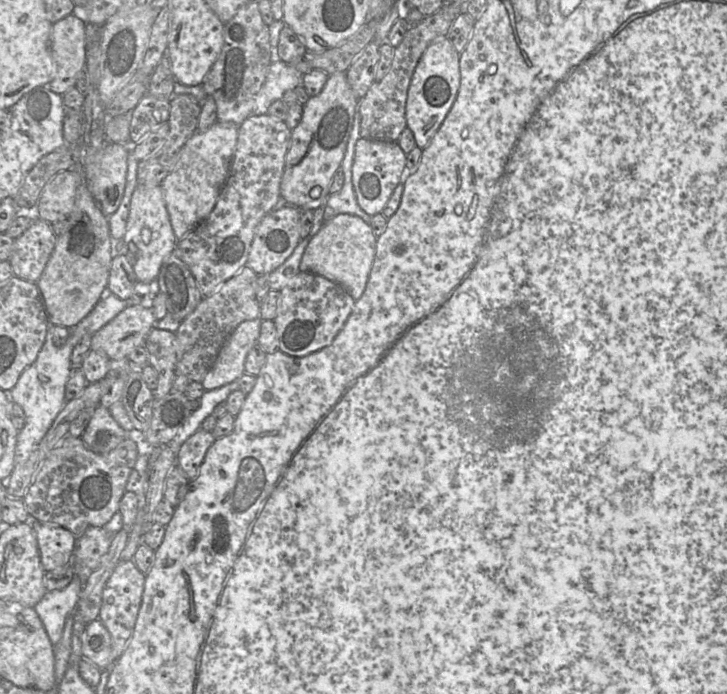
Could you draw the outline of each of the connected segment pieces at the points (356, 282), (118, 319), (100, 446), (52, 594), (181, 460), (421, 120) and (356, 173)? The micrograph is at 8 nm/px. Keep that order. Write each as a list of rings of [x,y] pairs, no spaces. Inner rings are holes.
[[[338,214],[312,237],[300,263],[301,272],[311,272],[342,286],[353,300],[363,295],[375,260],[377,237],[370,224],[352,214]]]
[[[130,304],[92,335],[91,350],[105,353],[111,360],[127,358],[134,349],[146,344],[156,322],[152,308]]]
[[[99,405],[81,436],[86,447],[96,454],[106,454],[129,438],[125,431],[111,416],[109,410]]]
[[[74,577],[64,589],[47,591],[35,605],[34,610],[53,646],[62,637],[66,619],[71,615],[73,616],[82,589],[79,577]]]
[[[200,429],[181,445],[176,455],[176,463],[189,480],[198,475],[207,451],[214,441],[212,432]]]
[[[441,37],[428,45],[413,73],[406,101],[406,124],[412,131],[416,146],[428,146],[453,106],[460,88],[460,53],[447,37]]]
[[[360,138],[355,146],[355,156],[352,166],[352,181],[360,208],[370,216],[374,216],[383,211],[395,188],[399,183],[405,183],[406,178],[406,155],[397,142],[375,141]]]

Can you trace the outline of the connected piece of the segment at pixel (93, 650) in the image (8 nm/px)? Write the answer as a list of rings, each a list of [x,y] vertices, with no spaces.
[[[99,619],[91,621],[86,626],[82,656],[100,670],[110,669],[116,662],[112,653],[110,633]]]

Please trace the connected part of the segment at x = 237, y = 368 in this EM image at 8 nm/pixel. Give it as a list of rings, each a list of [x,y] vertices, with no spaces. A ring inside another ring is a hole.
[[[261,319],[242,322],[224,343],[213,367],[201,382],[205,391],[237,381],[245,373],[245,360],[258,343]]]

